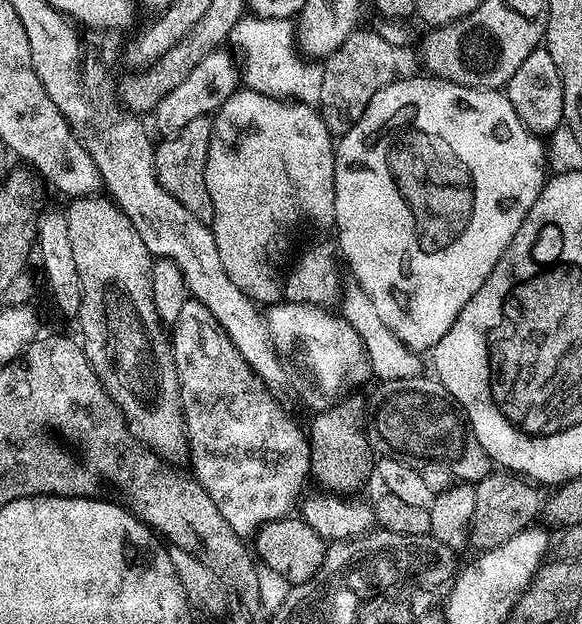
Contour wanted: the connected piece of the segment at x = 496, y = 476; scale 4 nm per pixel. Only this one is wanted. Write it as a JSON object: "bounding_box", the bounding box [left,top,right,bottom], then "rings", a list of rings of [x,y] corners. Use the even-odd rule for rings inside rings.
{"bounding_box":[469,472,544,552],"rings":[[[491,472],[475,483],[476,501],[475,509],[473,510],[473,524],[470,525],[469,545],[477,549],[478,552],[483,552],[488,549],[495,549],[496,546],[503,545],[509,538],[515,537],[516,534],[524,529],[531,527],[537,520],[536,516],[541,515],[544,508],[544,498],[541,497],[540,491],[533,483],[507,472]]]}

